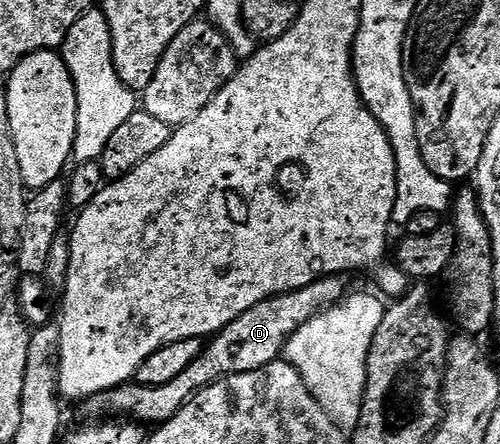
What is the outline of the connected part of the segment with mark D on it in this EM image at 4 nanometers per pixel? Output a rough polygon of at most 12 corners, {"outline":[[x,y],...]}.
{"outline":[[325,275],[246,309],[157,387],[91,395],[88,417],[170,421],[211,383],[277,362],[344,298]]}

